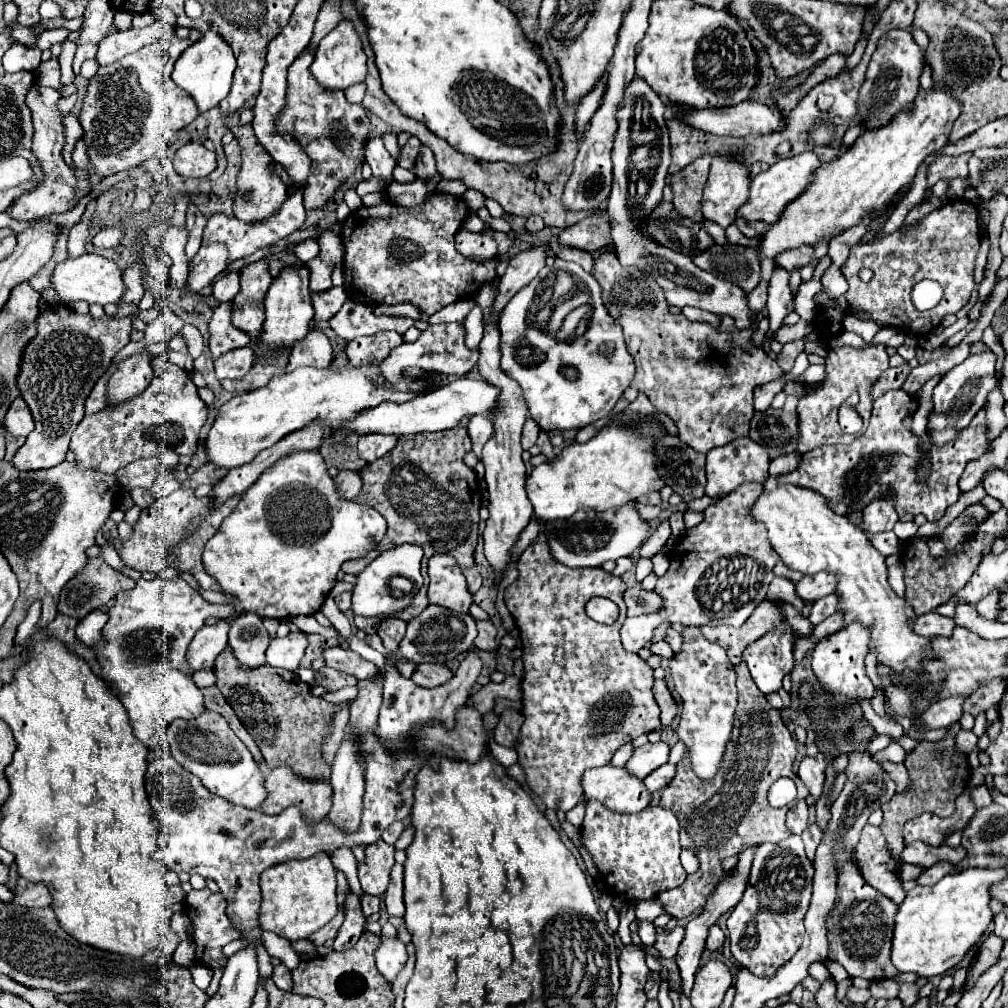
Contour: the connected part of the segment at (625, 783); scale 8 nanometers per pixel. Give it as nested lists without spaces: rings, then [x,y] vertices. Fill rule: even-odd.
[[[596,767],[582,775],[582,789],[586,799],[596,799],[604,807],[618,813],[638,813],[650,805],[650,793],[644,783],[628,775],[624,767]]]

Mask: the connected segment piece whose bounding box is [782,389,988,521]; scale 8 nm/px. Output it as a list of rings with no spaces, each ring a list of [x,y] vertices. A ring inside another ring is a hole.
[[[890,389],[874,401],[872,421],[868,429],[856,437],[850,445],[828,445],[816,447],[802,455],[800,465],[782,477],[782,481],[802,485],[826,495],[830,507],[838,515],[846,515],[852,509],[864,509],[874,497],[880,497],[886,489],[896,491],[896,511],[904,513],[924,513],[928,521],[938,521],[946,507],[954,505],[960,497],[958,479],[970,459],[978,459],[988,449],[988,427],[986,411],[980,409],[974,421],[944,447],[930,447],[932,471],[926,481],[918,481],[914,467],[922,457],[918,451],[918,439],[902,425],[908,411],[914,409],[914,401],[902,389]]]

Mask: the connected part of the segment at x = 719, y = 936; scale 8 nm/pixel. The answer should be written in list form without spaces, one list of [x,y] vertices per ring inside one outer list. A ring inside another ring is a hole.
[[[712,925],[710,929],[708,929],[708,939],[706,939],[706,949],[710,949],[710,951],[716,951],[716,949],[720,949],[722,945],[724,945],[724,931],[718,927],[718,925]]]

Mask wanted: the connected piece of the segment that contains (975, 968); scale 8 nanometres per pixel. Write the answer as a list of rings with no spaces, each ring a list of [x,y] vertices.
[[[994,933],[984,935],[984,939],[980,941],[978,951],[976,951],[974,965],[970,967],[968,981],[966,981],[964,987],[960,989],[960,995],[964,995],[968,989],[972,989],[972,987],[976,985],[976,981],[980,979],[980,975],[982,975],[984,971],[988,971],[988,967],[992,967],[994,963],[998,963],[998,959],[1000,959],[1000,951],[1002,951],[1002,945],[1004,945],[1004,939],[1000,939],[998,935],[994,935]]]

